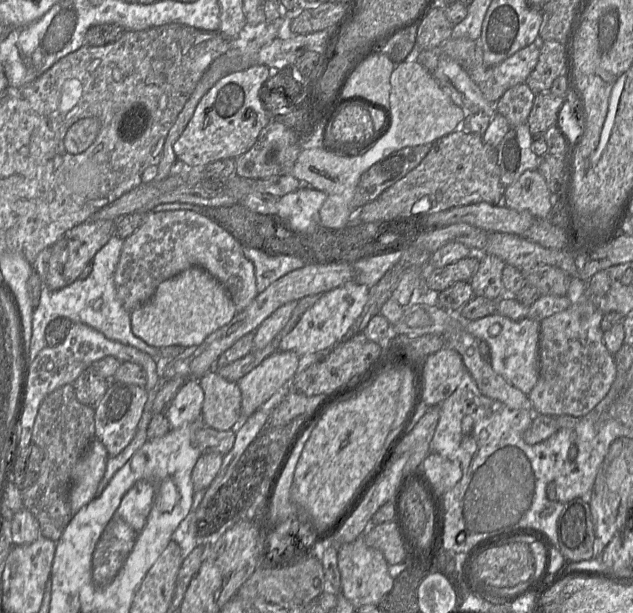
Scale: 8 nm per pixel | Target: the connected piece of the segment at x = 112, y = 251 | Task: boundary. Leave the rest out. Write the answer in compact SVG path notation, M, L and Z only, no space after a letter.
M113 235L108 240L108 242L95 254L94 258L92 259L92 272L84 280L77 279L70 285L59 290L50 290L48 287L44 286L41 292L39 305L33 310L32 336L28 348L29 363L31 363L31 361L35 359L37 354L43 348L47 347L47 342L45 339L46 327L51 321L53 321L57 317L68 317L73 322L81 322L83 324L86 324L101 332L106 338L134 347L144 353L147 353L148 355L160 362L161 349L148 345L143 340L133 334L131 330L130 313L122 306L117 296L114 284L114 273L120 260L123 244L124 239L118 237L117 235Z

